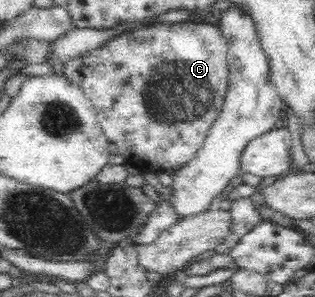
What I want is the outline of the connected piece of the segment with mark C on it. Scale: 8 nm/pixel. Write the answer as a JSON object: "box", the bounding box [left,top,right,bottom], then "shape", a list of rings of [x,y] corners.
{"box":[58,21,228,172],"shape":[[[215,21],[211,24],[193,24],[193,22],[185,22],[183,24],[159,24],[157,26],[147,26],[147,28],[137,28],[133,32],[125,32],[117,38],[111,38],[109,42],[99,46],[90,52],[83,53],[77,58],[71,58],[59,65],[58,70],[65,75],[73,84],[76,84],[96,110],[98,123],[103,129],[103,134],[108,140],[108,149],[113,154],[124,156],[127,164],[133,167],[135,171],[159,172],[169,170],[177,170],[184,164],[196,157],[197,151],[203,146],[203,142],[207,138],[213,123],[217,121],[224,102],[225,92],[228,86],[228,58],[224,39],[221,37]]]}

